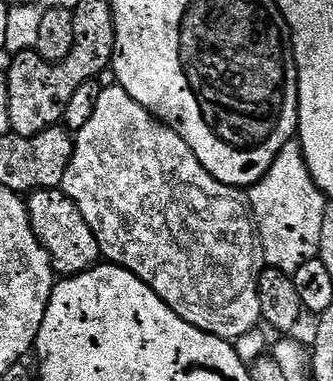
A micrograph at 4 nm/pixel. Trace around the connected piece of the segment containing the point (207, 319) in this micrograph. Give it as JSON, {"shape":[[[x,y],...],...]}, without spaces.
{"shape":[[[110,86],[100,93],[99,100],[96,101],[95,108],[91,111],[91,116],[82,124],[83,143],[71,158],[71,164],[63,178],[61,190],[77,205],[86,230],[91,230],[91,235],[95,238],[95,243],[99,246],[99,251],[103,254],[102,258],[106,262],[123,267],[141,281],[145,281],[145,285],[149,285],[149,289],[153,289],[153,293],[157,293],[157,297],[161,297],[161,301],[165,301],[165,305],[169,305],[169,309],[173,309],[173,313],[177,313],[177,317],[189,321],[189,325],[210,335],[216,335],[218,339],[236,341],[235,339],[241,338],[242,335],[249,334],[255,326],[260,326],[263,318],[259,300],[261,244],[252,208],[249,203],[247,207],[246,201],[239,196],[242,194],[237,193],[236,188],[225,186],[224,183],[217,181],[208,173],[201,165],[201,161],[197,161],[193,149],[189,149],[189,145],[174,129],[168,127],[166,123],[160,123],[144,107],[137,105],[137,101],[133,101],[133,97],[129,97],[129,93],[125,93],[123,87]]]}

